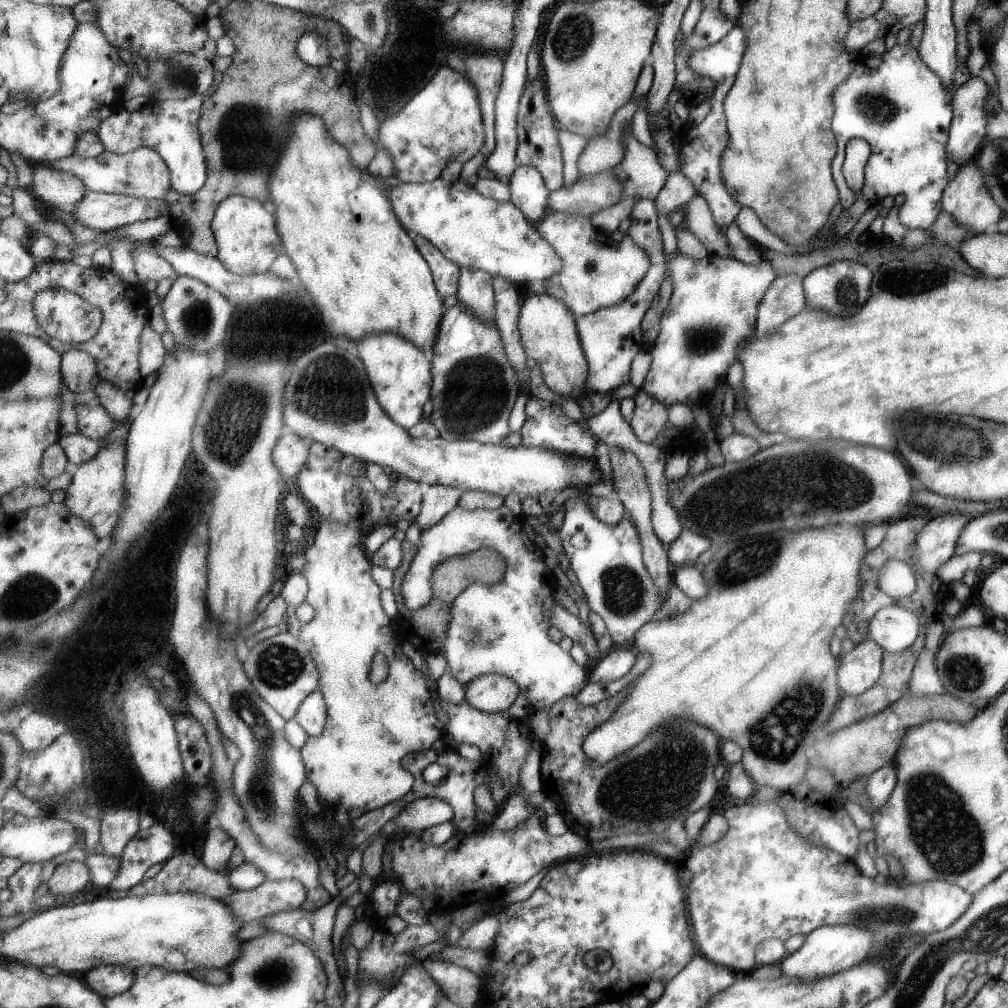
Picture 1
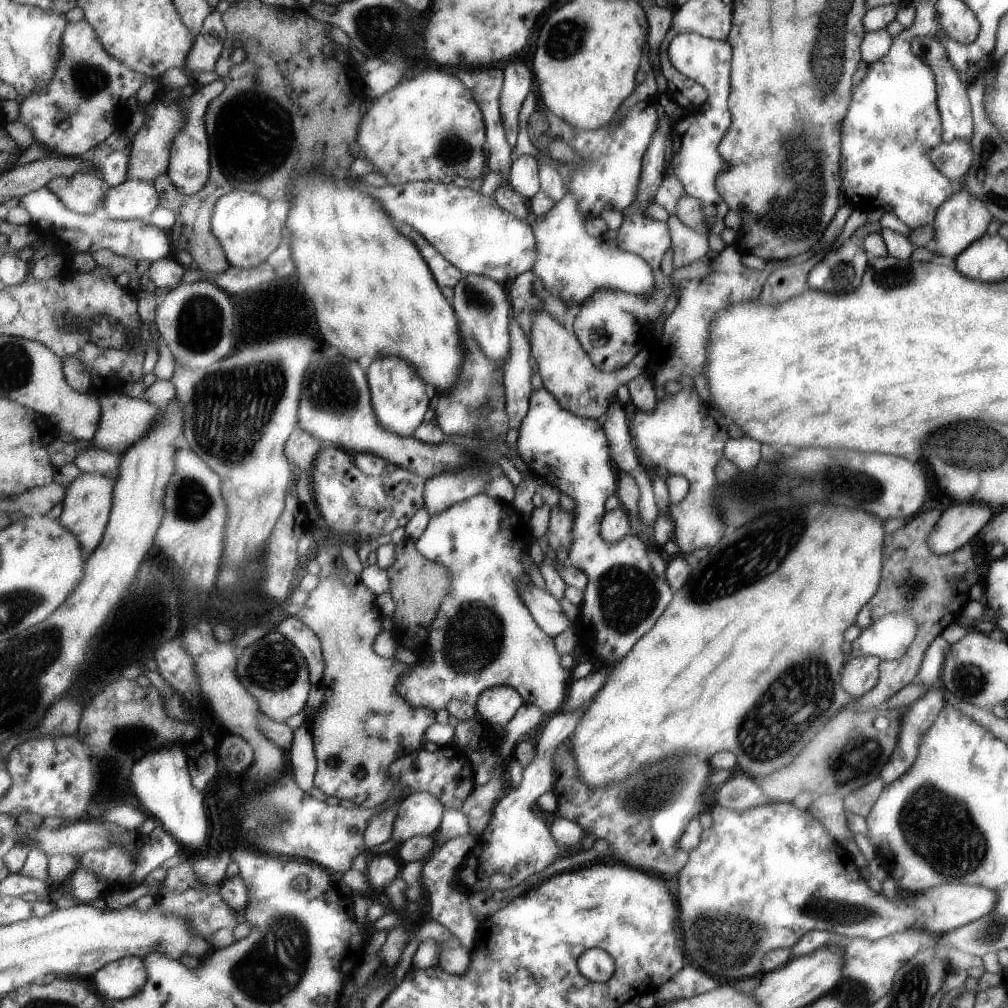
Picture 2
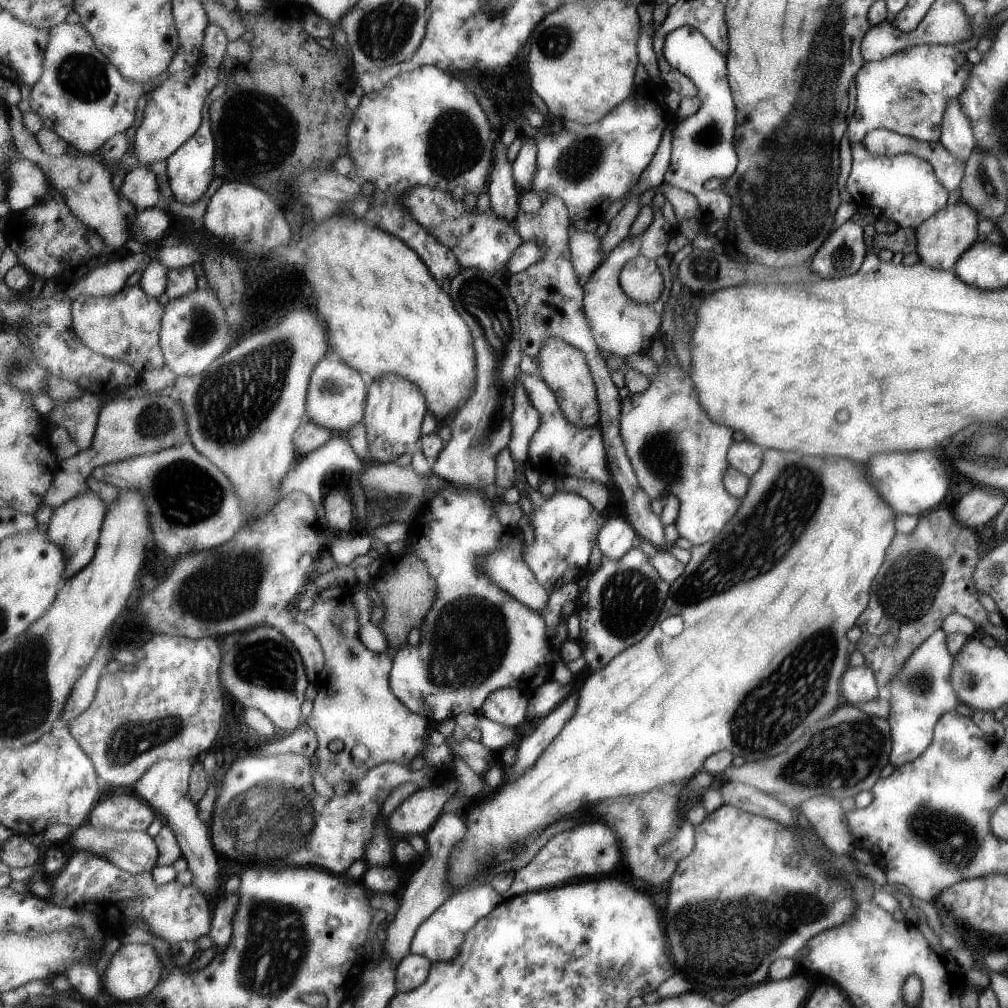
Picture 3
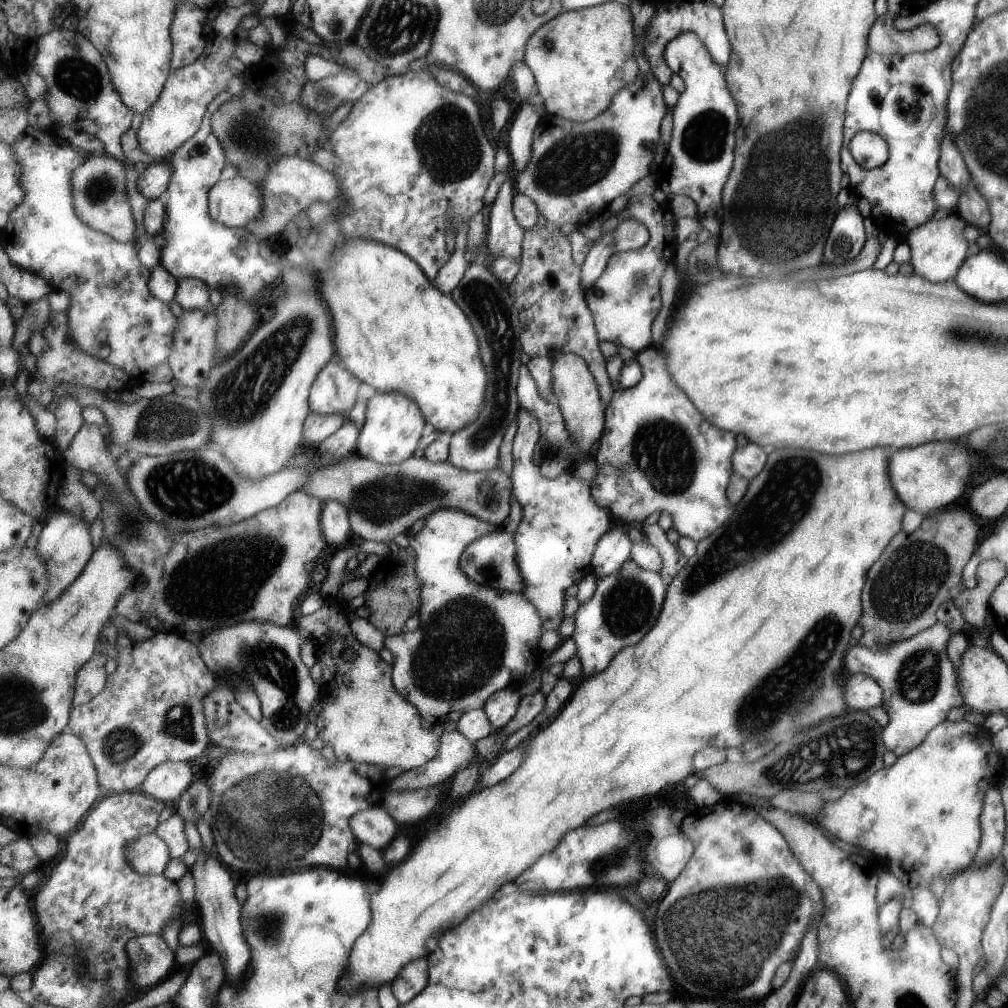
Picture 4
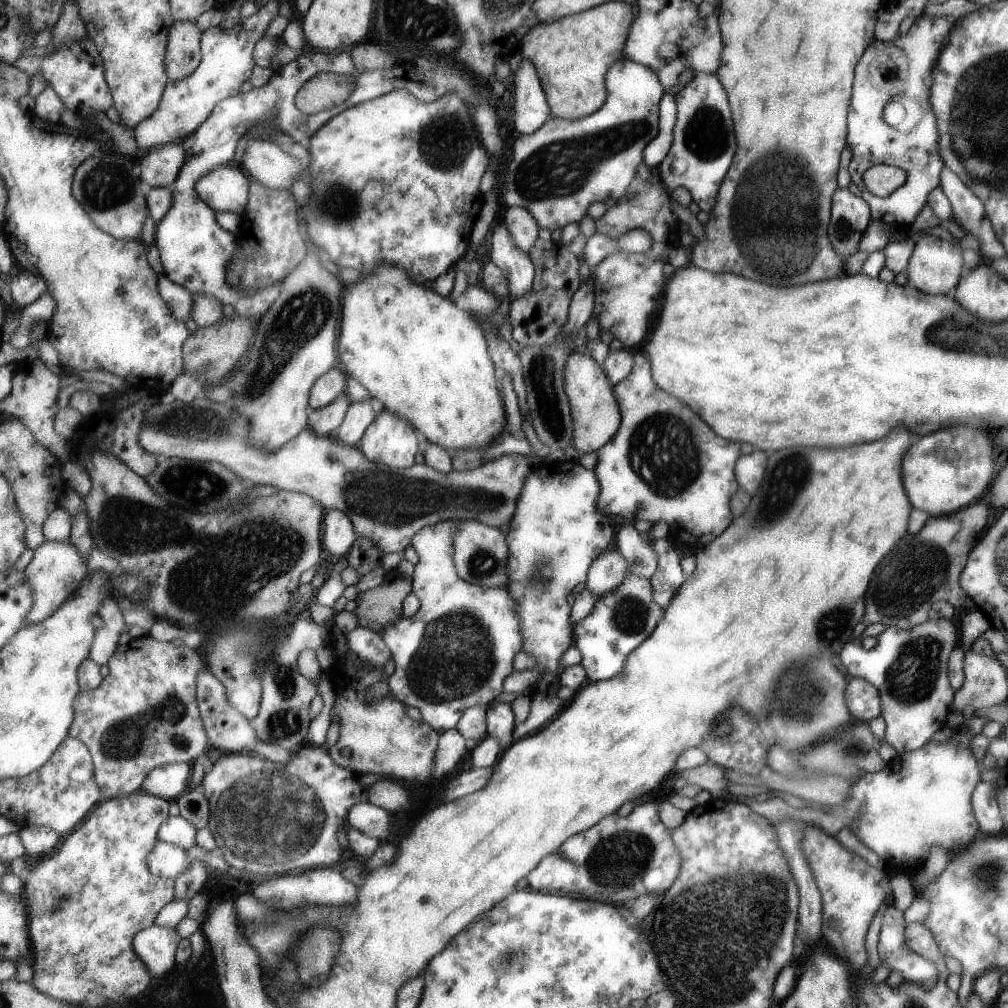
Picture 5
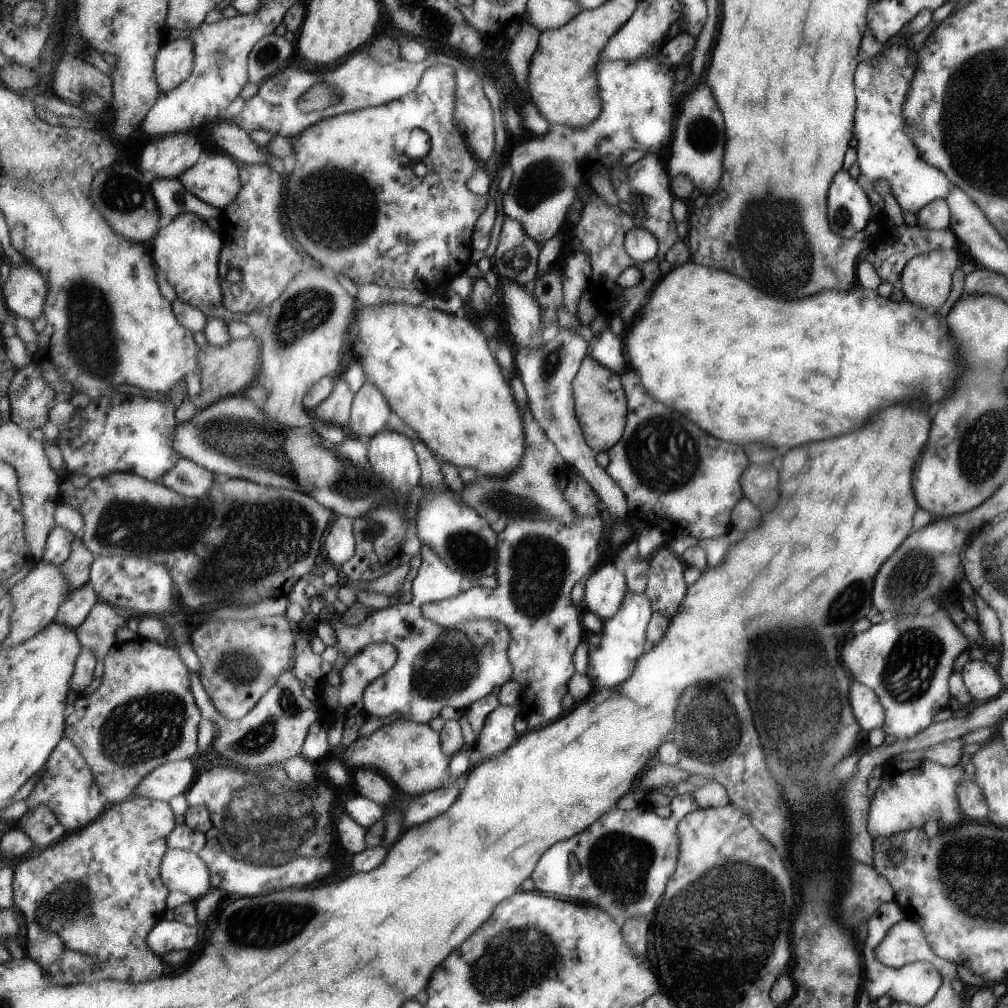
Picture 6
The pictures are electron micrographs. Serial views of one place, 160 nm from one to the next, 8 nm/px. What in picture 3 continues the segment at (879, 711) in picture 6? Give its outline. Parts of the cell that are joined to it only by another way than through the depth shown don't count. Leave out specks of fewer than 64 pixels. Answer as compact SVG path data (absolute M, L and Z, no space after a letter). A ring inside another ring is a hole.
M867 665L847 668L841 680L841 693L844 703L856 705L867 703L877 697L876 678Z

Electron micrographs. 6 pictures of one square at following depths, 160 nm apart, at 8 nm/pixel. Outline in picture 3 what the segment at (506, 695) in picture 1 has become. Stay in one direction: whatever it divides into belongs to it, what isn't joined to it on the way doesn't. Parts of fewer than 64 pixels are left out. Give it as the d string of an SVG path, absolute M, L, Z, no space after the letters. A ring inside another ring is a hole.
M507 687L489 695L481 712L492 721L515 729L527 720L529 703L527 690Z

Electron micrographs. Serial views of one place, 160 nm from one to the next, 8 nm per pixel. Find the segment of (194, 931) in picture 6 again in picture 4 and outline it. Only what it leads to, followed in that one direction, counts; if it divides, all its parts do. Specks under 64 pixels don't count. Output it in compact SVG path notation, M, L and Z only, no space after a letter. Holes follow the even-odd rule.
M139 935L127 943L130 982L134 988L155 987L177 964L176 952L161 935Z

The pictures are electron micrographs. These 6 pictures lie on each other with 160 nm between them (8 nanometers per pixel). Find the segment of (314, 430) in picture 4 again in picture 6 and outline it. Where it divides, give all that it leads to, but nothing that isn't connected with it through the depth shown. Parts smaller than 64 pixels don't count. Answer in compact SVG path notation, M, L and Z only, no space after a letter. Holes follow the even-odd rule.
M339 378L331 396L328 396L312 412L325 424L347 429L355 396L356 393L351 390L349 383L345 379Z

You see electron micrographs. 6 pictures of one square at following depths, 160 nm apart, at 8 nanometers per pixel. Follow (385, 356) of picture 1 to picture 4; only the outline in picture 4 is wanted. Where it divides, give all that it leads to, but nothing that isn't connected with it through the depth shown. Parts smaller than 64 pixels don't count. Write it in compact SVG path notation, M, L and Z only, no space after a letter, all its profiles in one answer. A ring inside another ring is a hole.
M376 391L367 405L366 423L358 438L357 452L381 464L403 464L419 448L425 423L421 408L409 396L397 391Z

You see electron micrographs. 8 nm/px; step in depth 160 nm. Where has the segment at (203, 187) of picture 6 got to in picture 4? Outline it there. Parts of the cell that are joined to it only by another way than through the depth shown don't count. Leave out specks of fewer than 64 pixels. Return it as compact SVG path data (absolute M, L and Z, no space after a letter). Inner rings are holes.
M242 174L220 180L210 190L210 213L228 227L246 227L261 218L266 204L259 185Z

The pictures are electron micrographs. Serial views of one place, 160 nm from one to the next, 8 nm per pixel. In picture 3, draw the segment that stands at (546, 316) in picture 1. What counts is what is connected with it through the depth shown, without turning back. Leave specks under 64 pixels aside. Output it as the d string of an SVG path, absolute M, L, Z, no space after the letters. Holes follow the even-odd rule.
M553 337L547 341L546 347L538 356L540 375L557 395L565 416L582 429L600 424L602 412L598 399L598 386L594 381L586 354L572 344L566 343L561 337Z

